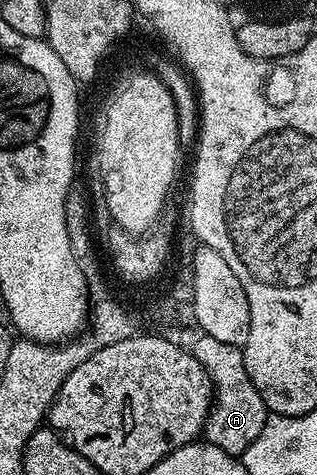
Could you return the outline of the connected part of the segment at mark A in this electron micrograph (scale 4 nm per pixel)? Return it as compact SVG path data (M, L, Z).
M202 334L196 336L193 351L197 362L201 362L209 374L213 389L213 403L205 429L206 443L225 450L230 456L242 457L243 452L253 446L257 434L261 434L269 415L267 407L261 394L257 394L257 386L253 386L253 378L249 378L249 370L245 370L242 347Z

